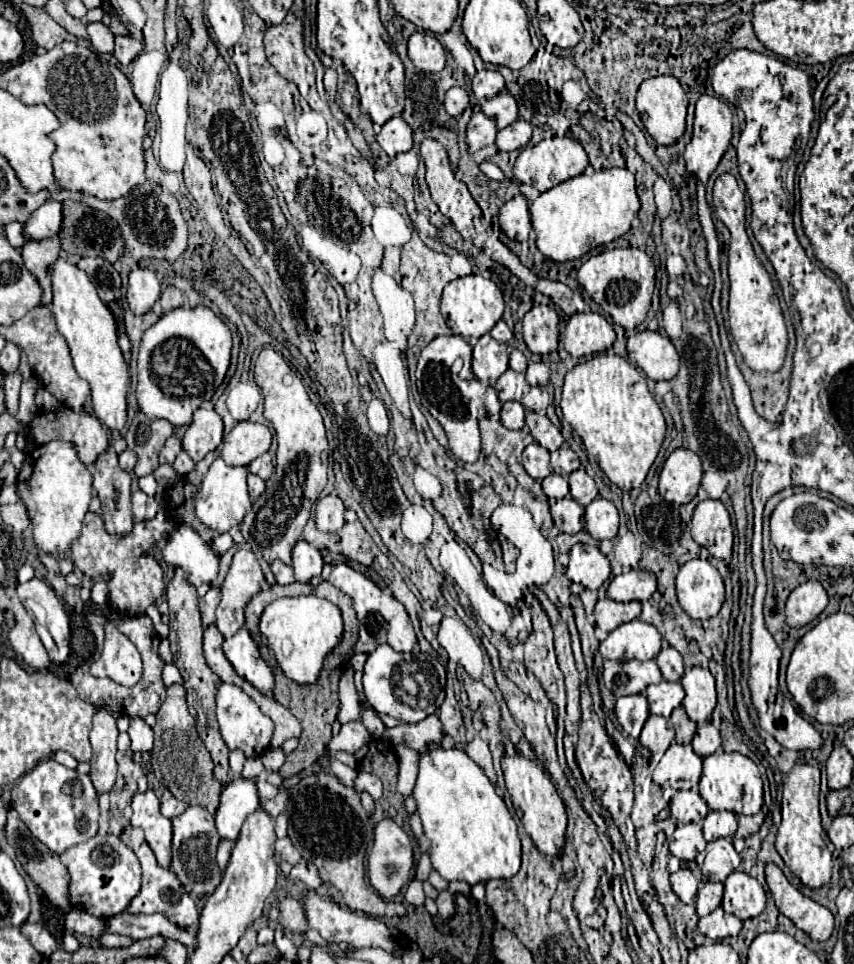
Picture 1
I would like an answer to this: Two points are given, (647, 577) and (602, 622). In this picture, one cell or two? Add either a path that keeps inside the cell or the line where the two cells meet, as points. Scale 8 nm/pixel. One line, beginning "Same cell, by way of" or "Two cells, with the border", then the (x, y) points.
Two cells, with the border (608, 597), (612, 598), (613, 600), (616, 600), (617, 602), (627, 603), (639, 601), (643, 604)

